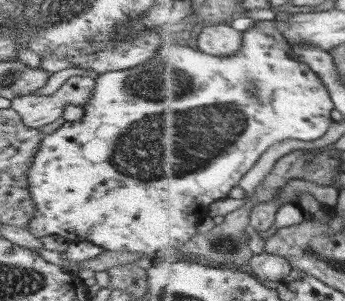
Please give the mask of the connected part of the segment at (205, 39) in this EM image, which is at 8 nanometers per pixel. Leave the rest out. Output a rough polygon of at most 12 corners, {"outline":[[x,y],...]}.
{"outline":[[233,24],[204,27],[195,44],[222,57],[238,53],[244,32]]}

